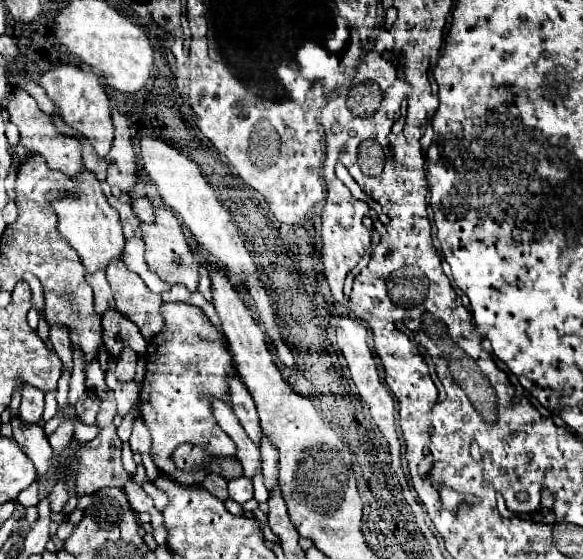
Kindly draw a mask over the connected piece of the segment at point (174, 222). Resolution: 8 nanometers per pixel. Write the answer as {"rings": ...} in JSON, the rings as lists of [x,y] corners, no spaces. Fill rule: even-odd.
{"rings":[[[167,209],[167,213],[165,213],[165,215],[169,215],[169,217],[161,217],[161,215],[163,215],[163,213],[157,215],[157,221],[155,221],[153,225],[141,223],[143,241],[145,241],[145,261],[147,261],[147,265],[151,267],[151,271],[157,273],[163,281],[167,281],[167,283],[171,283],[171,285],[181,283],[181,285],[185,285],[189,291],[197,291],[197,283],[199,283],[199,265],[197,265],[197,261],[195,261],[193,251],[189,249],[189,245],[187,245],[187,241],[185,241],[183,227],[181,227],[179,219],[177,219],[173,213],[169,213],[169,209]]]}

